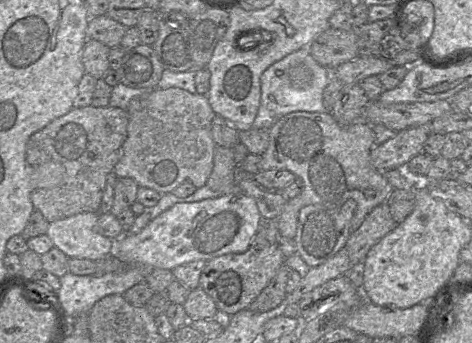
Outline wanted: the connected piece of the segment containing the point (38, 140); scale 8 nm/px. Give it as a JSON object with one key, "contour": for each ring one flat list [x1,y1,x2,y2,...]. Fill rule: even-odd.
{"contour":[[89,105,72,108,32,134,26,144,26,162,32,167,58,162,65,168,65,178,60,185,31,192,34,210,38,210,49,223,83,212,99,213,107,177,113,173,121,157,128,122,126,110]]}

